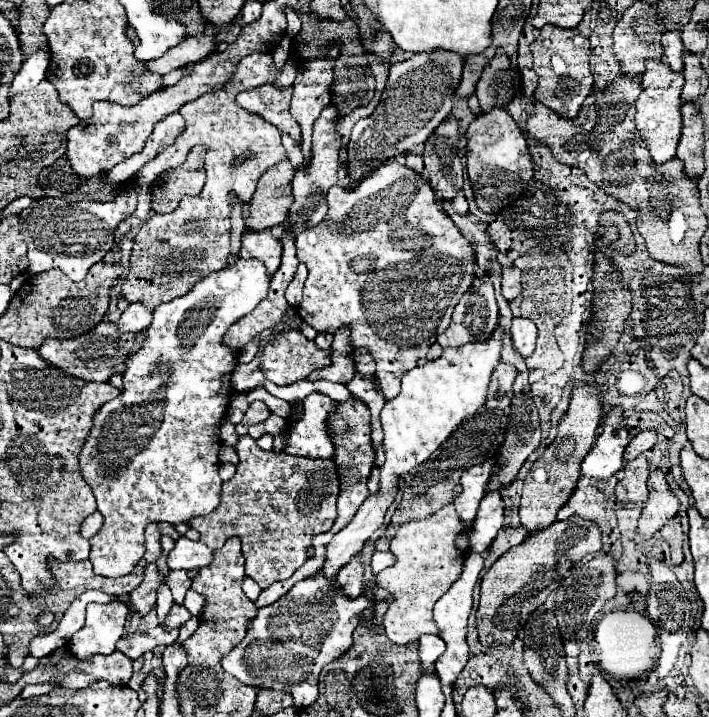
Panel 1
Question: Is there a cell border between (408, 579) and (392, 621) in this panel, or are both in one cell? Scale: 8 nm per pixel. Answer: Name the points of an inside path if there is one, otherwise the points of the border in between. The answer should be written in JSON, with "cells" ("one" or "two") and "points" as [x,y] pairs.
{"cells":"one","points":[[404,600]]}

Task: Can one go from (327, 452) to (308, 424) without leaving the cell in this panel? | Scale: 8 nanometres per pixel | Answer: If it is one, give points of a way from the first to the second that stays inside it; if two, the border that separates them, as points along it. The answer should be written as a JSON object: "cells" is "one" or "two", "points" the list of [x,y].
{"cells":"one","points":[[319,438]]}

